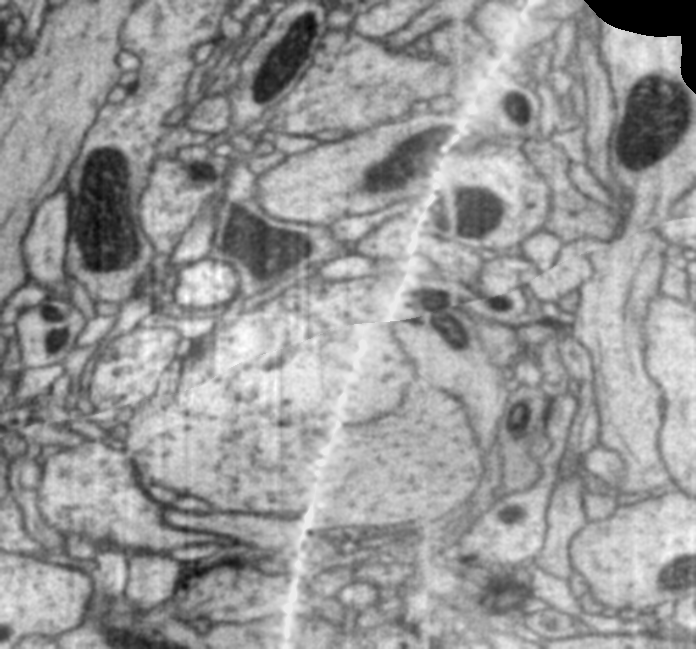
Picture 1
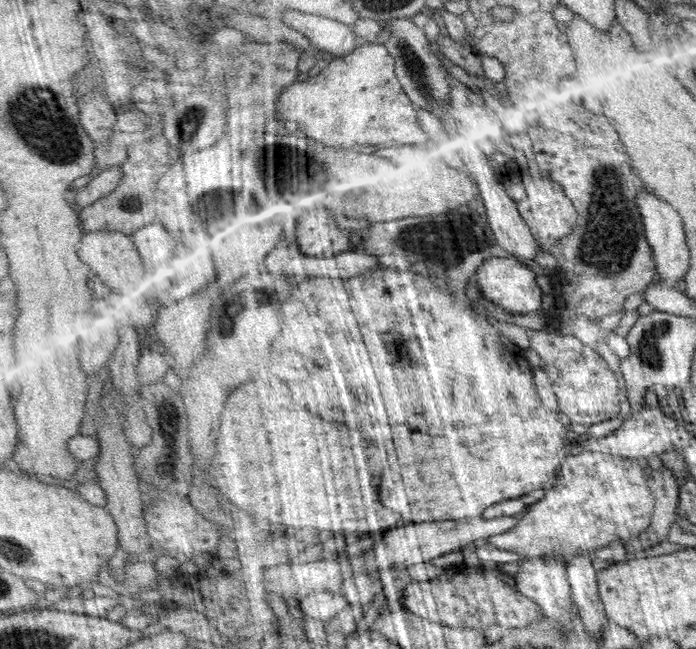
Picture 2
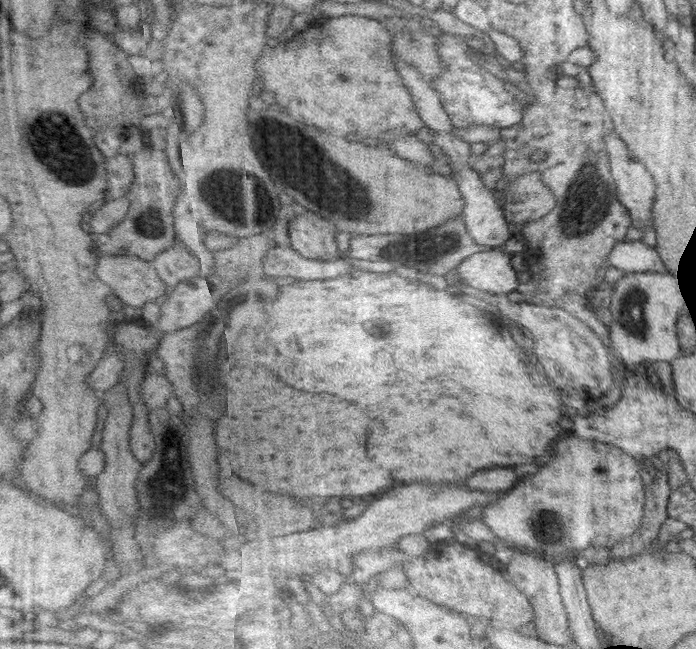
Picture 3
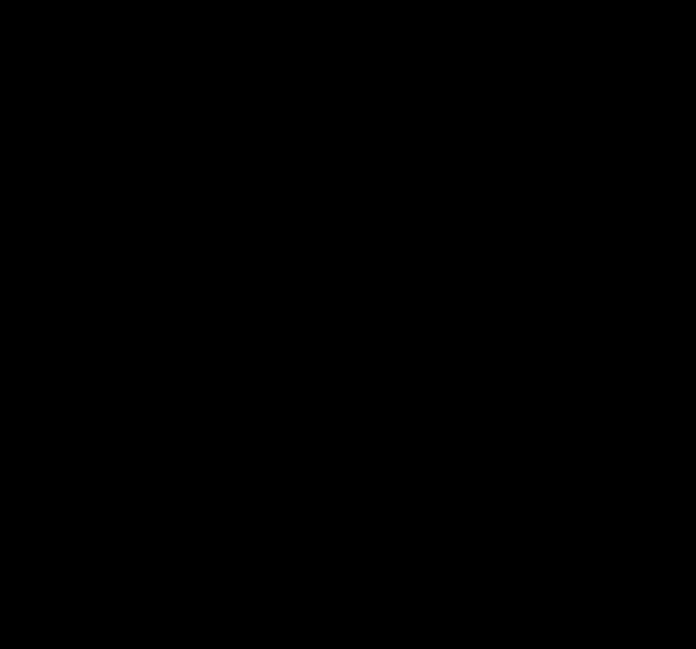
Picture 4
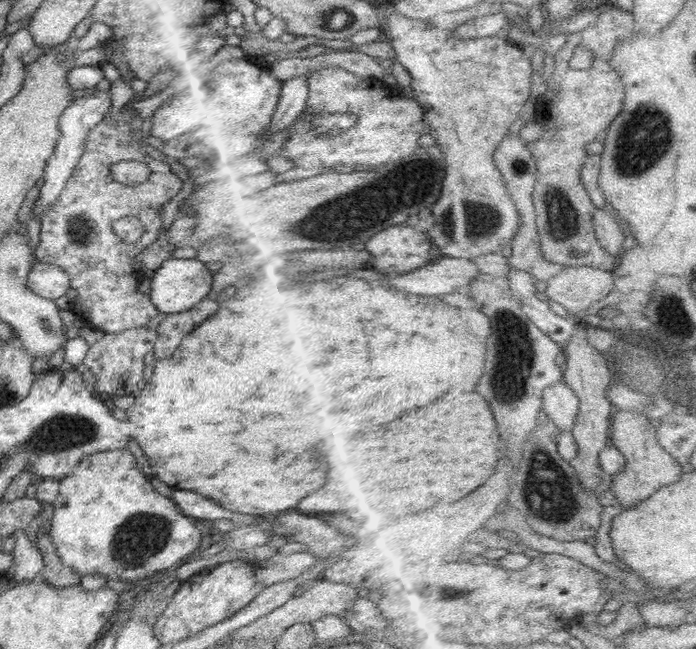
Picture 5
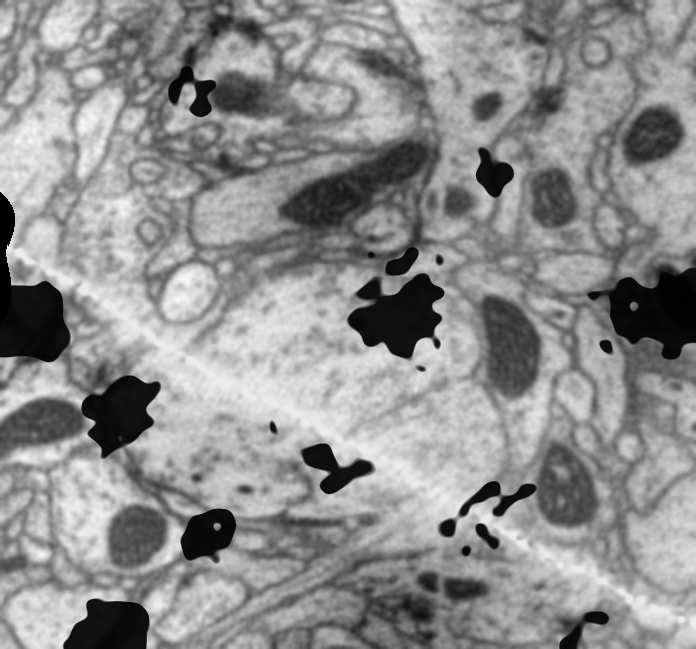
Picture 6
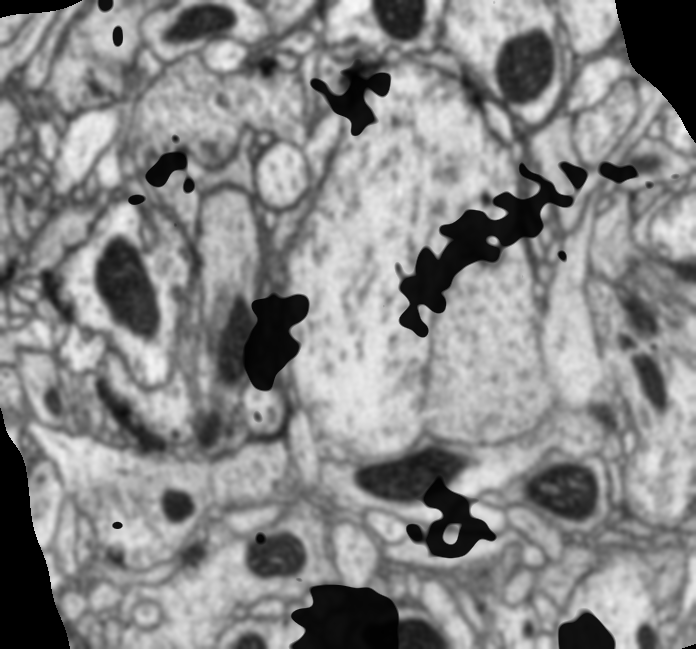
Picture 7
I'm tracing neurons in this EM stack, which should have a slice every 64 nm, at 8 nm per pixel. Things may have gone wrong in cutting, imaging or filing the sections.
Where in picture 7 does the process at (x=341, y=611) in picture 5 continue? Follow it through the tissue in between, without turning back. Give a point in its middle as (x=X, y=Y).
(x=612, y=245)

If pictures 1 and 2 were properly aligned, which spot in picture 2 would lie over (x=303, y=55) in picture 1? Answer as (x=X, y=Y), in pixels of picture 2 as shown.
(x=402, y=69)

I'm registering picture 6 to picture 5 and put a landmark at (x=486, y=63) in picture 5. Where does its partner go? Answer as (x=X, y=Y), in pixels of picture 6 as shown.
(x=499, y=50)

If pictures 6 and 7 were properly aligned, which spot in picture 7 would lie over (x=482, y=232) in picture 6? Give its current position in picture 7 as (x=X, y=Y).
(x=290, y=490)

